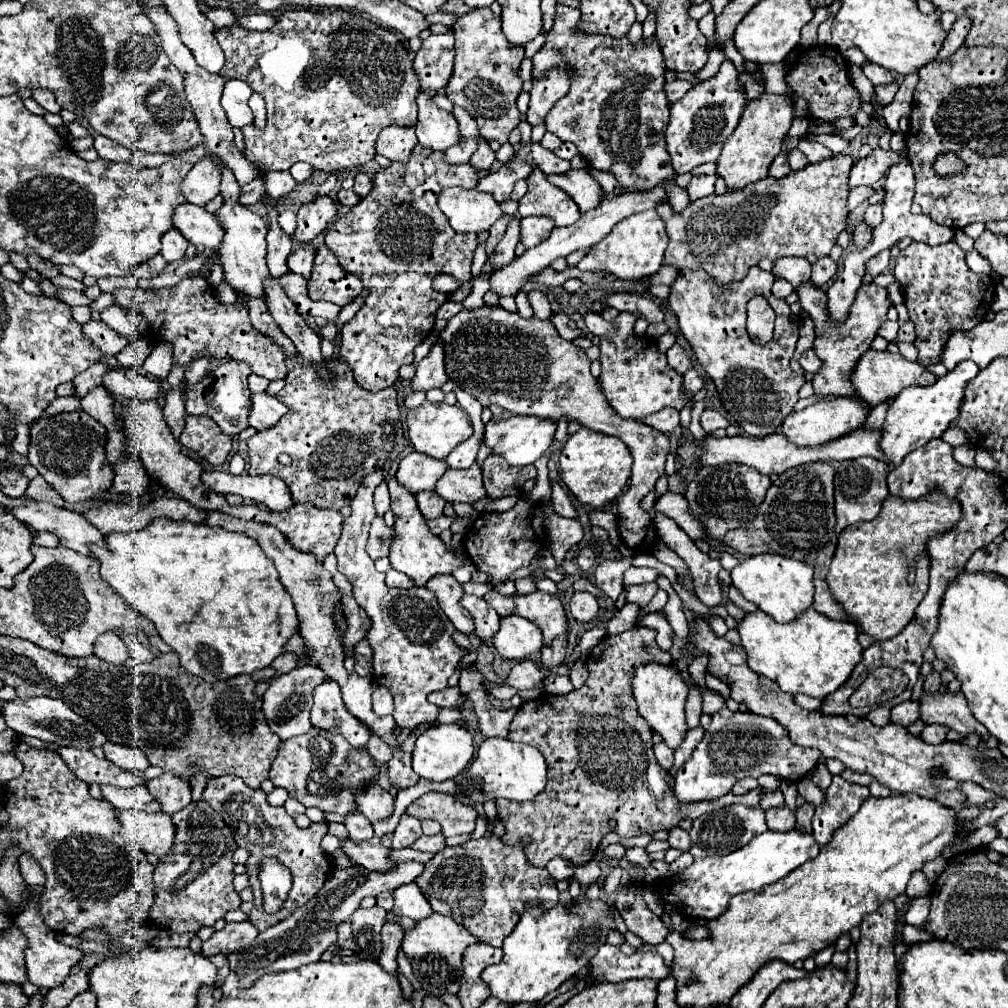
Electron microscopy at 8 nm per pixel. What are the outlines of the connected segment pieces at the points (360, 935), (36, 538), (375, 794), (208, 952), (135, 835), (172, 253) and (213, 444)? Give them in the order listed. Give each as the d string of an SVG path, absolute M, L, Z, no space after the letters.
M380 906L358 908L350 920L338 924L336 946L352 950L362 960L378 960L382 952L380 928L386 922L386 910Z
M34 532L32 542L34 542L36 546L50 546L50 548L58 546L58 538L56 538L54 534L50 534L50 532Z
M370 784L370 788L366 788L366 792L358 792L358 810L370 822L378 822L378 820L392 816L394 798L378 784Z
M240 922L240 924L228 924L224 930L214 932L204 944L200 954L210 958L214 954L224 954L228 956L230 952L238 952L246 948L254 940L258 930L250 922Z
M122 810L118 818L128 844L136 844L140 850L156 856L164 856L172 850L176 826L168 814Z
M170 228L164 236L162 236L162 256L166 262L174 262L174 260L180 260L184 258L184 252L188 248L188 242L186 238L176 230L176 228Z
M186 416L186 428L178 442L184 450L192 450L196 458L212 466L224 464L232 450L232 438L206 416Z

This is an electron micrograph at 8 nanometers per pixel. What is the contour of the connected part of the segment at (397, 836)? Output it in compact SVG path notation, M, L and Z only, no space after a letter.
M404 814L398 822L398 828L392 834L392 848L400 850L400 848L408 848L414 840L418 840L422 836L422 828L420 828L420 820L412 818L408 814Z

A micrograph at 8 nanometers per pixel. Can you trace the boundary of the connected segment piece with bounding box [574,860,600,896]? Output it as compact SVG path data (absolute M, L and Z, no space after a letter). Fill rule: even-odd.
M590 860L590 864L578 866L578 868L574 870L574 878L576 878L576 880L580 882L580 886L582 886L582 894L580 894L580 896L584 896L586 886L592 884L592 882L596 882L598 876L600 876L600 866L598 866L598 862L594 862L594 860Z

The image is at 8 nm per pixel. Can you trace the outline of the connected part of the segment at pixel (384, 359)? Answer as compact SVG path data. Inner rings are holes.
M418 144L410 162L392 162L388 168L380 168L374 174L372 192L362 198L360 204L350 208L348 214L338 218L328 230L326 246L336 254L340 266L358 276L362 284L370 288L370 296L362 310L340 330L340 358L350 364L360 388L378 392L386 386L394 386L398 382L400 366L414 362L416 344L428 338L428 332L434 328L436 310L448 298L448 294L432 290L436 274L452 274L460 284L472 280L470 264L478 246L478 236L454 232L436 204L436 194L444 187L476 188L478 181L477 171L470 164L448 164L444 152L430 152Z

